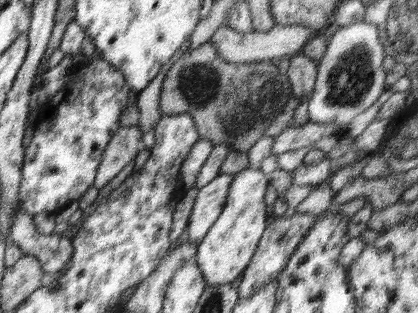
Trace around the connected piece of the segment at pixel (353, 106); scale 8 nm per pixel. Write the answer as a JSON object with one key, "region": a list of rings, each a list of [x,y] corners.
{"region":[[[360,18],[359,21],[355,21],[348,26],[341,26],[332,36],[329,39],[327,51],[317,64],[317,77],[312,89],[312,96],[307,104],[308,121],[313,123],[335,123],[339,131],[337,135],[340,135],[345,127],[351,123],[353,117],[357,117],[359,113],[369,109],[385,91],[387,72],[382,68],[382,61],[386,55],[384,46],[380,43],[376,23],[367,23]]]}

